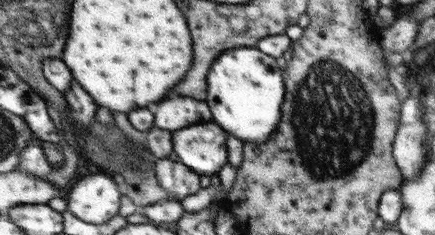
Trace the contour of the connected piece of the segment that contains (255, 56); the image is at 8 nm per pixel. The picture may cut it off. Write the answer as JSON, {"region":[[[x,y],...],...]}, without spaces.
{"region":[[[254,47],[229,49],[217,58],[208,76],[208,105],[227,133],[252,144],[267,143],[282,118],[284,82],[276,58]]]}

